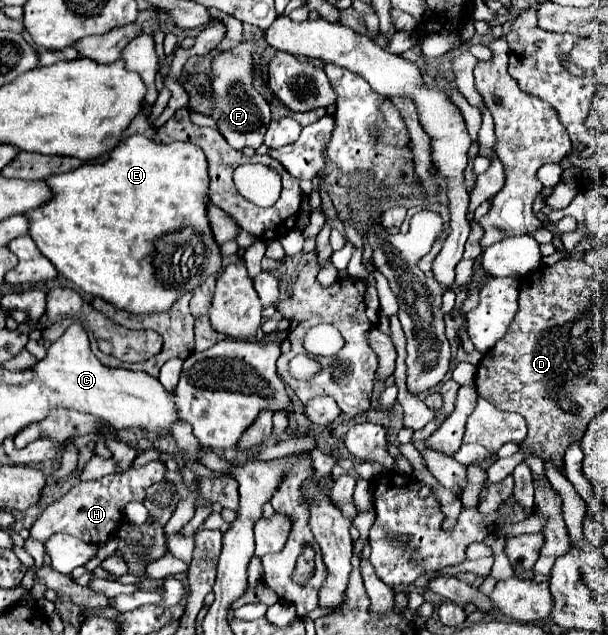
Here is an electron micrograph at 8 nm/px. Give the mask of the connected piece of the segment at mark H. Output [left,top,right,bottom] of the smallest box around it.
[30,460,164,544]

